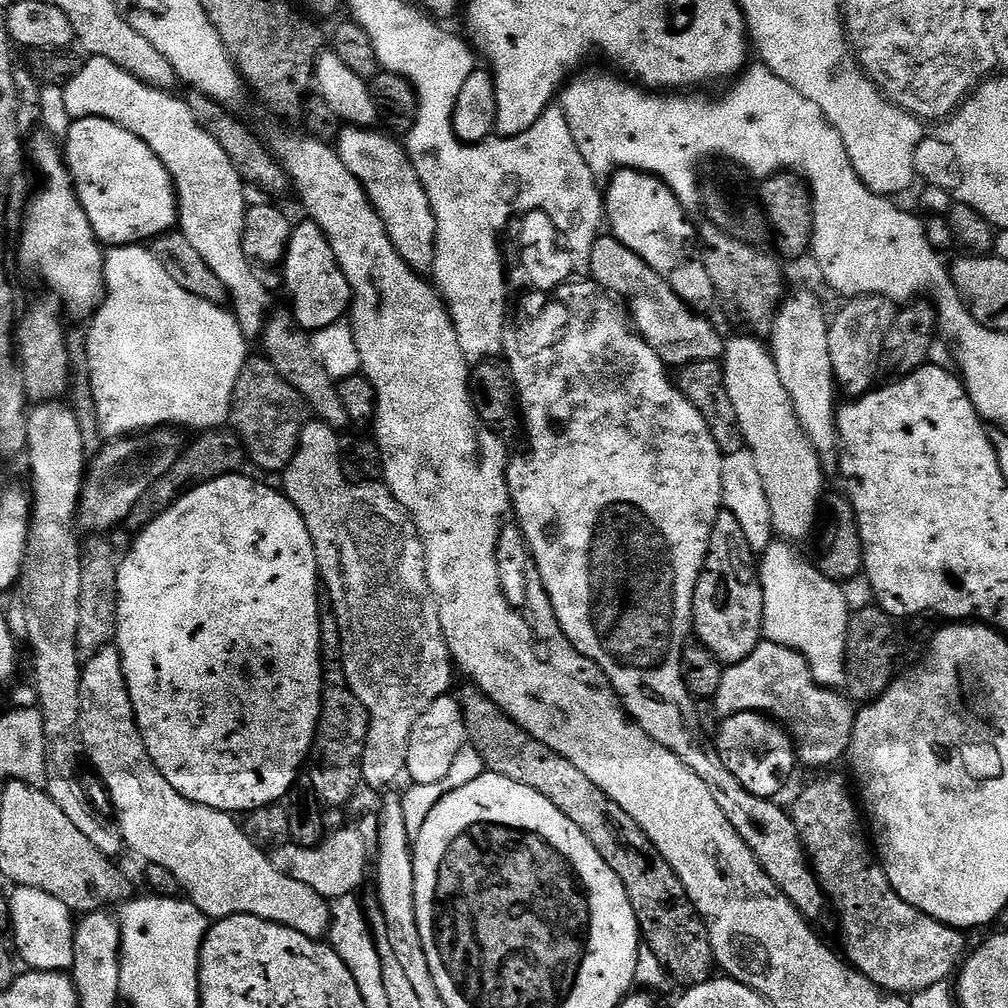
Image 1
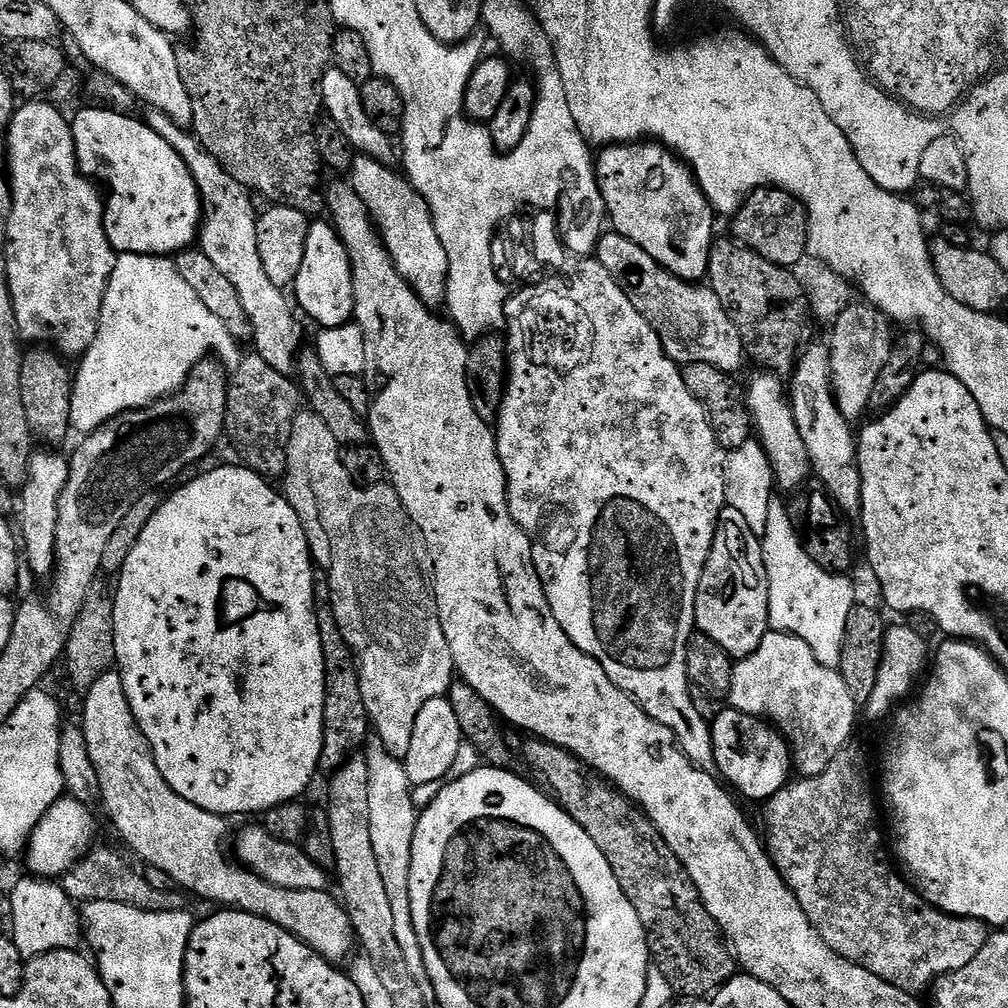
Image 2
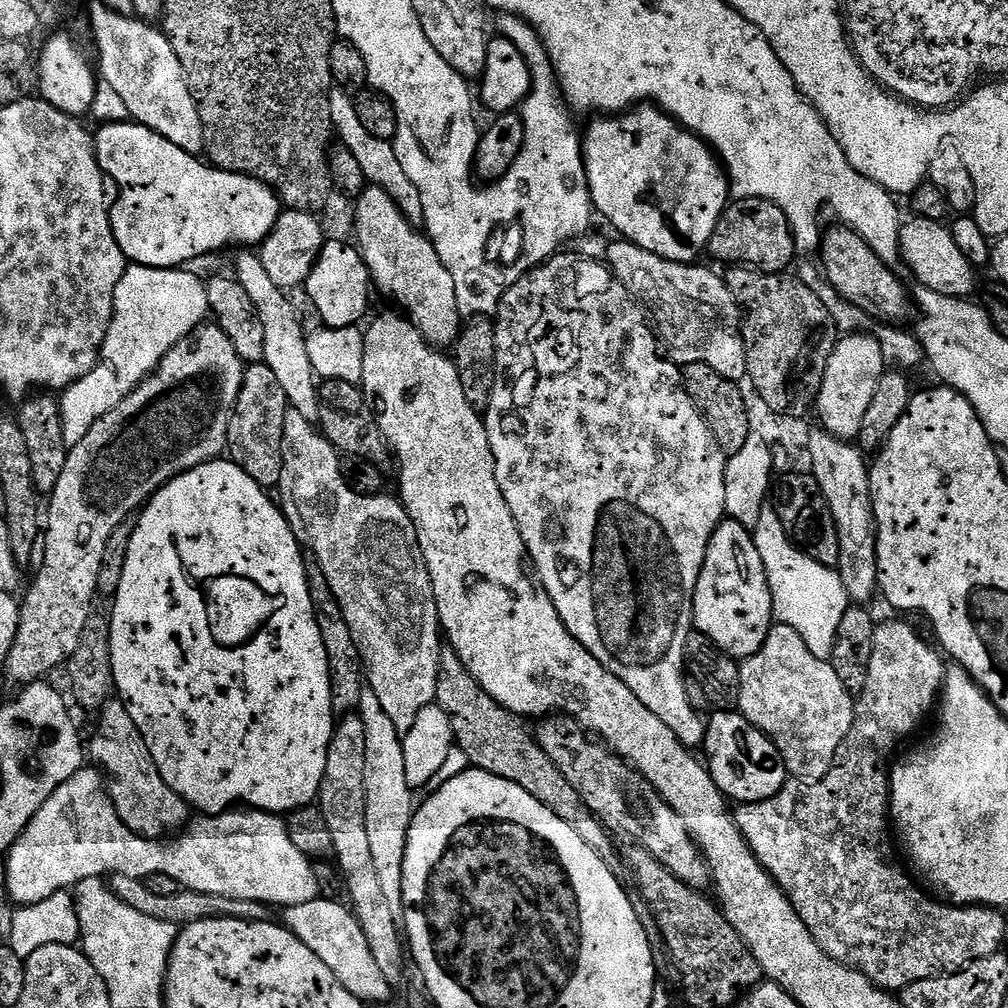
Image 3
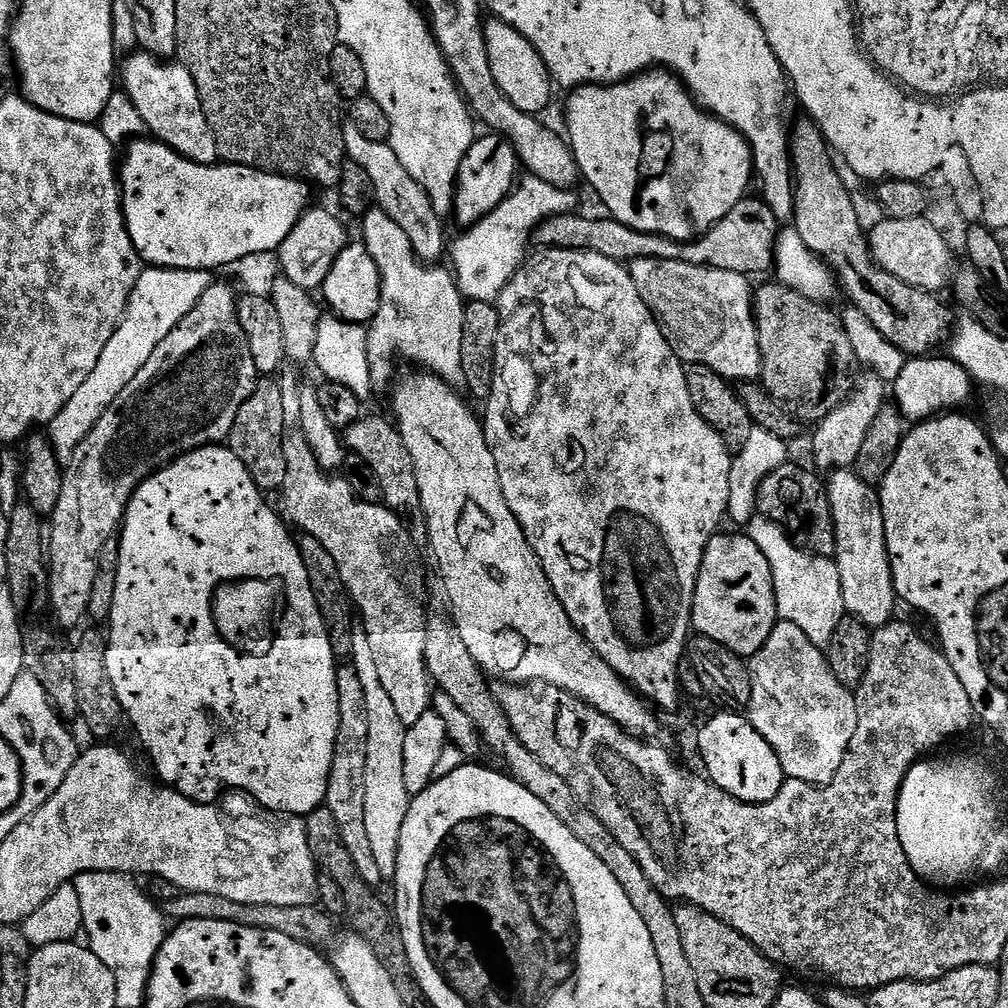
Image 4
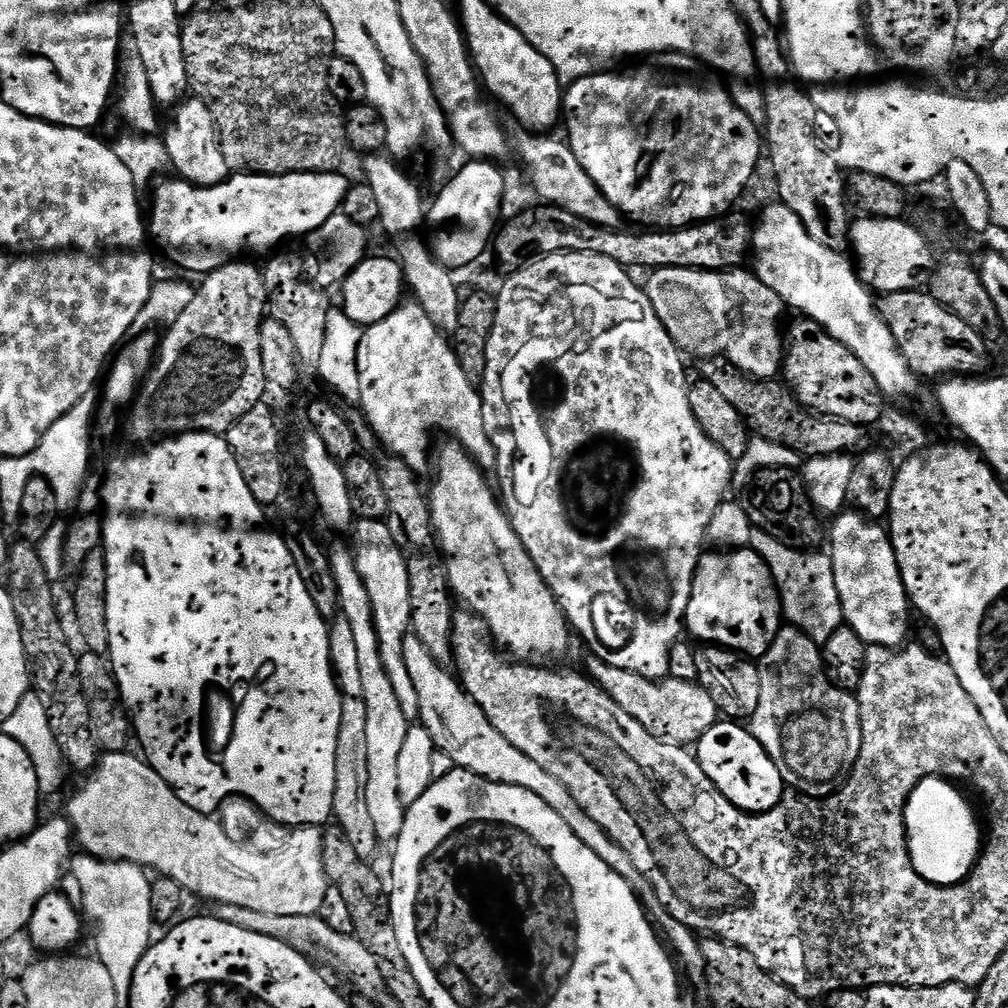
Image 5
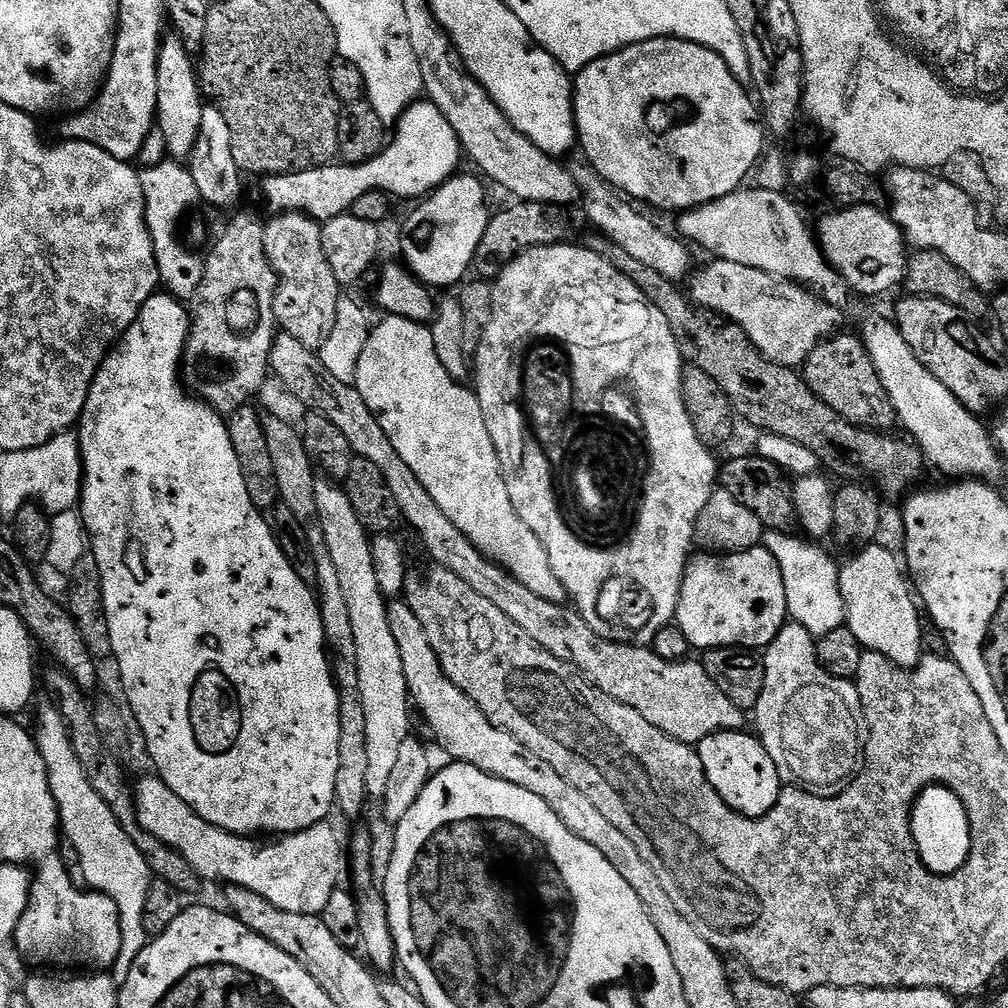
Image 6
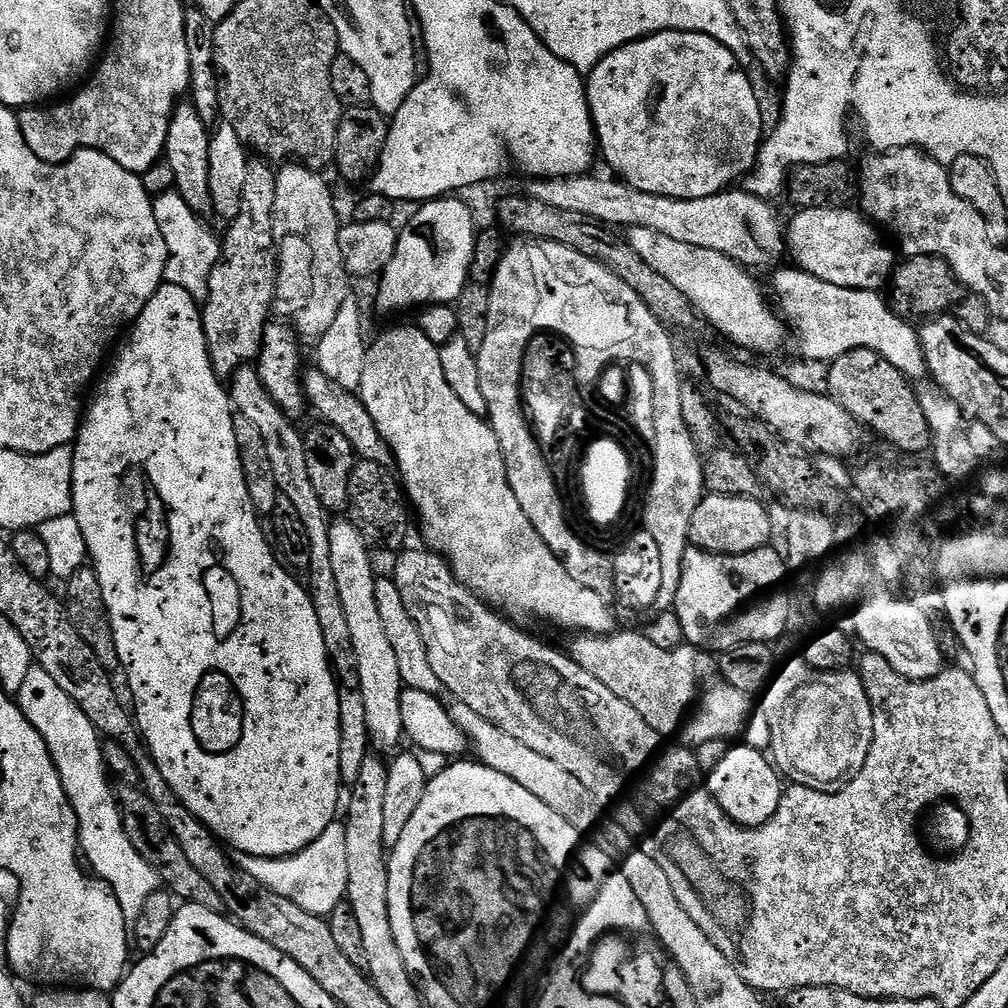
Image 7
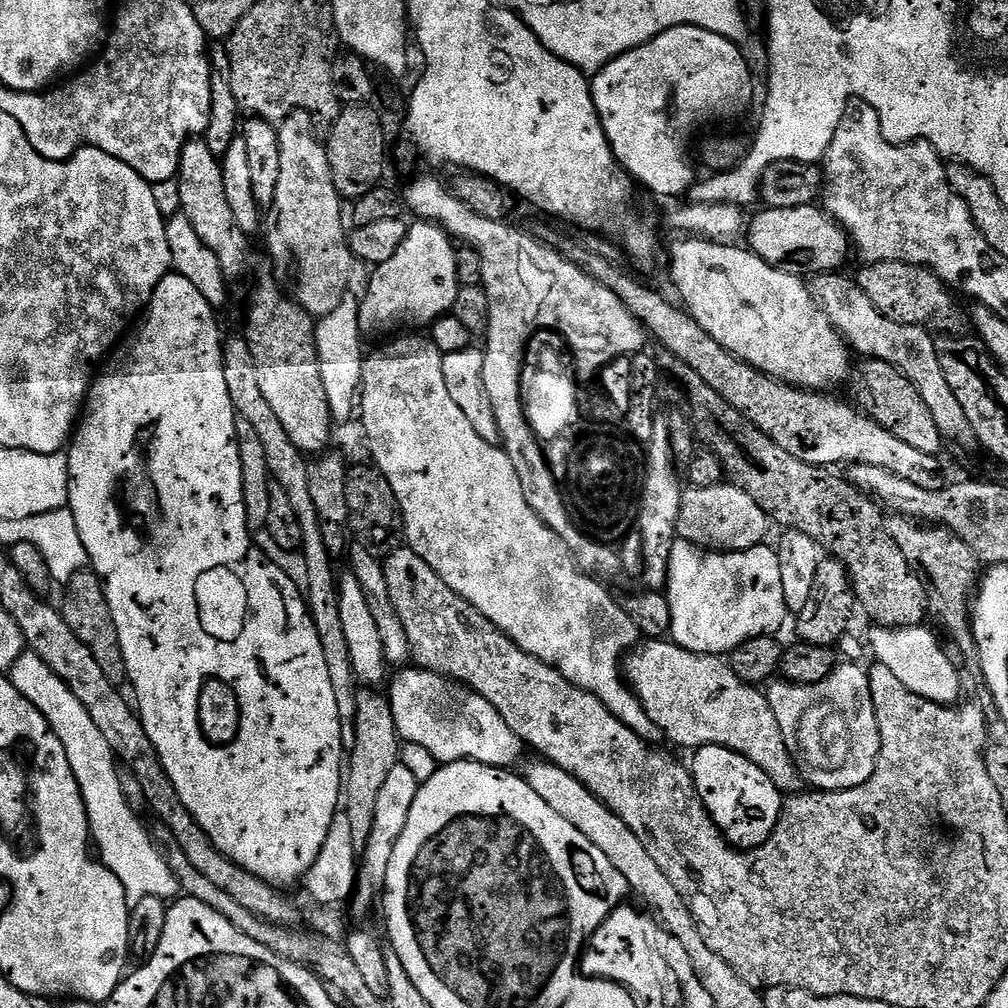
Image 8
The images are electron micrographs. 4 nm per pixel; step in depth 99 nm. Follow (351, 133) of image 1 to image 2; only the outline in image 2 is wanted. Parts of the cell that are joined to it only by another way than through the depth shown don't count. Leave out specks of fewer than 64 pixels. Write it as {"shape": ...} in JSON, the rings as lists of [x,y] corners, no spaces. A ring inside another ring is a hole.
{"shape":[[[360,154],[352,164],[350,183],[362,202],[366,202],[366,210],[371,214],[372,223],[376,225],[386,250],[392,255],[398,274],[406,278],[427,308],[436,310],[448,298],[446,246],[442,246],[442,238],[438,238],[427,202],[416,193],[416,187],[407,175],[396,173],[394,169],[380,160],[371,160],[369,156]]]}

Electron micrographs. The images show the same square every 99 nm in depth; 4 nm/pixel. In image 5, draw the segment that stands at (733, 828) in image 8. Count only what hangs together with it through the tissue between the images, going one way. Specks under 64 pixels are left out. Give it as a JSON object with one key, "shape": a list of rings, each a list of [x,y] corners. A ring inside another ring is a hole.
{"shape":[[[732,718],[721,719],[694,745],[696,761],[706,770],[706,778],[734,806],[744,812],[768,812],[786,794],[786,781],[783,774],[774,766],[770,754],[754,738],[754,734]]]}

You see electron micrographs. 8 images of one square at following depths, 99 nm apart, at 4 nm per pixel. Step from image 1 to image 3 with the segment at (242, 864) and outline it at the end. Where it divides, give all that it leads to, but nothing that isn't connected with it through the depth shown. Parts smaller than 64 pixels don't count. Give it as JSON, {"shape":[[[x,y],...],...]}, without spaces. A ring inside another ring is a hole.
{"shape":[[[118,698],[110,699],[99,710],[98,717],[100,721],[92,732],[90,756],[97,760],[95,763],[106,777],[114,810],[118,810],[118,818],[122,818],[131,832],[149,838],[164,838],[183,829],[190,820],[190,806],[178,793],[170,790],[170,786],[166,786],[158,766],[154,766],[154,758],[138,726],[134,726],[134,718],[130,718],[123,702]],[[317,898],[284,908],[283,927],[290,929],[302,943],[310,946],[310,950],[314,950],[314,954],[318,954],[318,958],[322,958],[322,962],[330,966],[334,978],[338,978],[338,982],[342,982],[342,986],[346,986],[346,990],[350,990],[354,998],[369,1005],[384,1004],[394,992],[393,985],[382,978],[382,970],[378,970],[374,954],[370,954],[370,942],[366,942],[366,934],[362,934],[362,926],[351,907],[347,903],[340,903],[339,899]]]}

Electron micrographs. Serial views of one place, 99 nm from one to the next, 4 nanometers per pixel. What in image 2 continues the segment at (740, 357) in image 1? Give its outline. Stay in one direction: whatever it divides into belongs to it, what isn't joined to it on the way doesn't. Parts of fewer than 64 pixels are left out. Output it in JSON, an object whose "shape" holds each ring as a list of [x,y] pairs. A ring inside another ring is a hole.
{"shape":[[[761,371],[746,384],[746,399],[748,412],[752,415],[755,435],[764,452],[768,455],[768,461],[772,467],[772,479],[775,487],[780,488],[787,494],[795,493],[805,487],[804,479],[812,472],[812,463],[806,454],[806,442],[802,442],[802,434],[798,434],[798,426],[794,422],[794,414],[789,397],[786,395],[786,388],[782,385],[781,377]]]}

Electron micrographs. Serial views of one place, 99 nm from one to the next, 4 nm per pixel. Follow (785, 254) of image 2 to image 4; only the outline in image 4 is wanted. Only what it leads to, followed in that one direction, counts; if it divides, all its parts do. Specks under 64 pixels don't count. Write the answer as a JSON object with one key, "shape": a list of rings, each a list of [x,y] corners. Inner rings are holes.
{"shape":[[[760,198],[740,200],[730,210],[730,214],[726,214],[726,218],[717,222],[710,231],[687,242],[634,230],[611,218],[591,220],[588,216],[572,215],[576,214],[557,214],[543,220],[536,227],[535,243],[540,243],[541,249],[565,248],[575,252],[602,254],[602,258],[616,260],[625,266],[642,258],[681,260],[694,266],[730,270],[730,274],[742,274],[749,278],[756,278],[759,272],[773,271],[776,262],[776,240],[782,231],[781,221],[776,219],[774,210],[770,210],[770,206]]]}

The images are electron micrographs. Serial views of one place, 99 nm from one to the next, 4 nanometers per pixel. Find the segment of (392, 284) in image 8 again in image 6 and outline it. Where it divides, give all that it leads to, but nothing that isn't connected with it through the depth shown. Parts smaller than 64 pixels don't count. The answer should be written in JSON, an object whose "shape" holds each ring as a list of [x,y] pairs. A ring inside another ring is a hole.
{"shape":[[[457,174],[423,197],[417,203],[420,205],[409,214],[400,236],[400,252],[408,271],[429,289],[459,285],[469,275],[474,250],[478,250],[478,242],[482,242],[490,219],[484,186],[485,181],[479,175]]]}

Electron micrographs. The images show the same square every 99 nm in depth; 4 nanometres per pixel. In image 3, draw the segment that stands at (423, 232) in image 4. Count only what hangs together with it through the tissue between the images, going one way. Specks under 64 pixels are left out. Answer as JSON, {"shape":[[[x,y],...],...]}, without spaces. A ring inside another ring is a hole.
{"shape":[[[334,90],[330,94],[330,118],[335,135],[339,143],[344,144],[358,158],[362,165],[362,174],[366,174],[369,185],[382,188],[394,198],[394,202],[404,211],[404,217],[417,226],[423,225],[424,211],[422,210],[422,198],[418,194],[418,186],[410,182],[406,170],[402,170],[402,162],[398,162],[395,143],[391,140],[374,138],[366,126],[362,126],[362,118],[358,118],[356,101],[347,92]]]}

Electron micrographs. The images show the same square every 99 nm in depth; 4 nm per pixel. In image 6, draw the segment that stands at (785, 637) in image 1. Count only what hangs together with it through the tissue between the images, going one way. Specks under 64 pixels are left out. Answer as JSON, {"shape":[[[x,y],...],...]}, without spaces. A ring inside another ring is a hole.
{"shape":[[[768,530],[763,535],[762,544],[780,563],[785,586],[790,590],[803,590],[807,596],[812,596],[812,600],[816,600],[816,638],[819,638],[830,634],[830,630],[841,627],[846,620],[844,599],[840,593],[840,573],[838,564],[835,564],[822,549],[808,548],[809,541],[797,536]]]}

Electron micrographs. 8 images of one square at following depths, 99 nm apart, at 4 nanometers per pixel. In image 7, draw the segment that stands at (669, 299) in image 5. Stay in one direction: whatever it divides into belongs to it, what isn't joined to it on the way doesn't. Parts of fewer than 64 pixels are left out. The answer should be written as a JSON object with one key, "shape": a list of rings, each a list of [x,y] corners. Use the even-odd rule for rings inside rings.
{"shape":[[[787,267],[775,269],[771,295],[779,315],[790,329],[790,348],[792,344],[802,359],[831,362],[844,352],[865,348],[886,358],[886,362],[909,381],[917,382],[928,376],[919,331],[893,312],[879,291],[854,292],[846,286],[834,286],[834,282],[822,282],[822,278],[814,278],[814,274],[806,274],[801,268]]]}

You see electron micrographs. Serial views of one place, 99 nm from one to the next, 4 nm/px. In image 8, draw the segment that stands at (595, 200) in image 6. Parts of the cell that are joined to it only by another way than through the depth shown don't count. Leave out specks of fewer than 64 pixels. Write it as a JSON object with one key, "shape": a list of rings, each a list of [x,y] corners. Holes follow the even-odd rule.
{"shape":[[[680,238],[672,248],[672,284],[680,291],[683,307],[692,315],[694,322],[718,342],[730,354],[734,354],[738,359],[744,360],[750,366],[754,366],[759,372],[765,372],[767,376],[773,376],[775,380],[783,380],[786,384],[794,384],[797,388],[806,388],[809,390],[828,390],[831,384],[840,384],[849,379],[854,371],[853,353],[850,351],[847,341],[840,332],[837,331],[834,321],[822,309],[820,304],[813,296],[811,287],[806,283],[805,277],[786,274],[774,266],[770,266],[758,254],[754,254],[747,247],[735,248],[732,242],[717,242],[714,240],[705,240],[703,238]]]}

